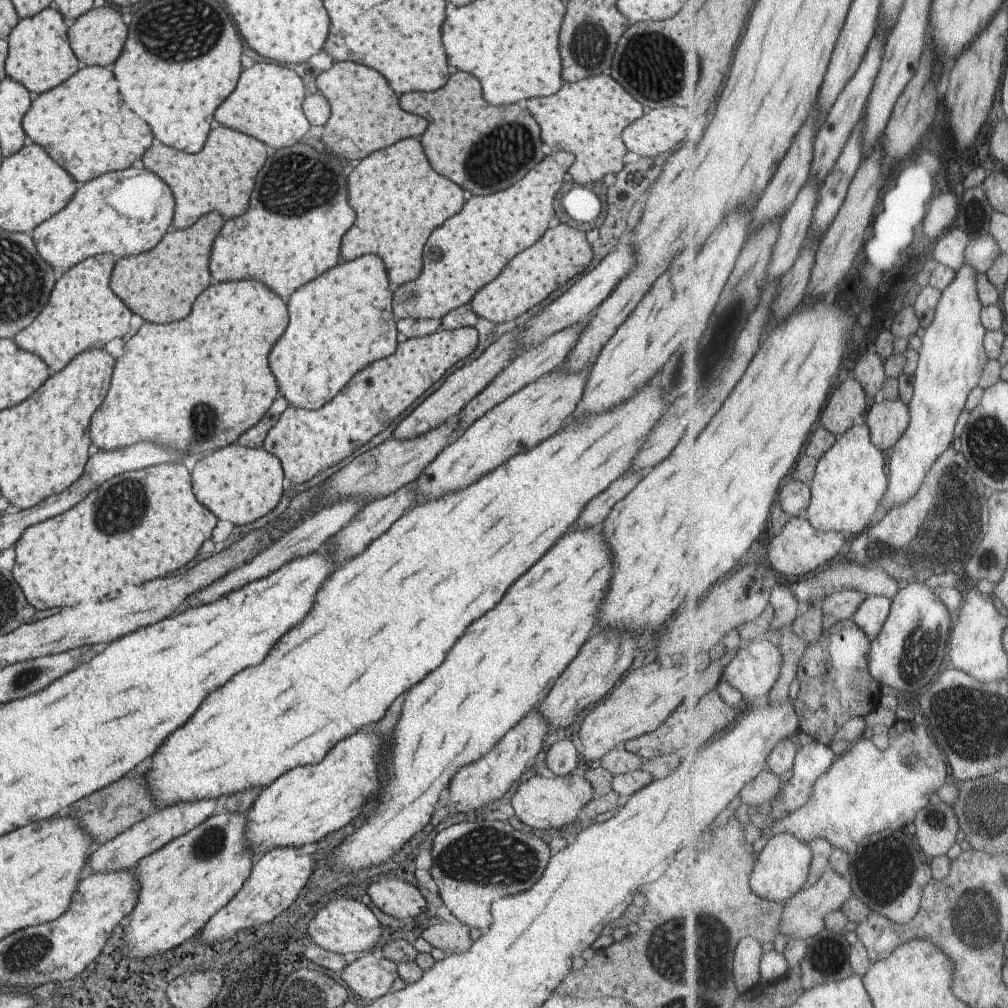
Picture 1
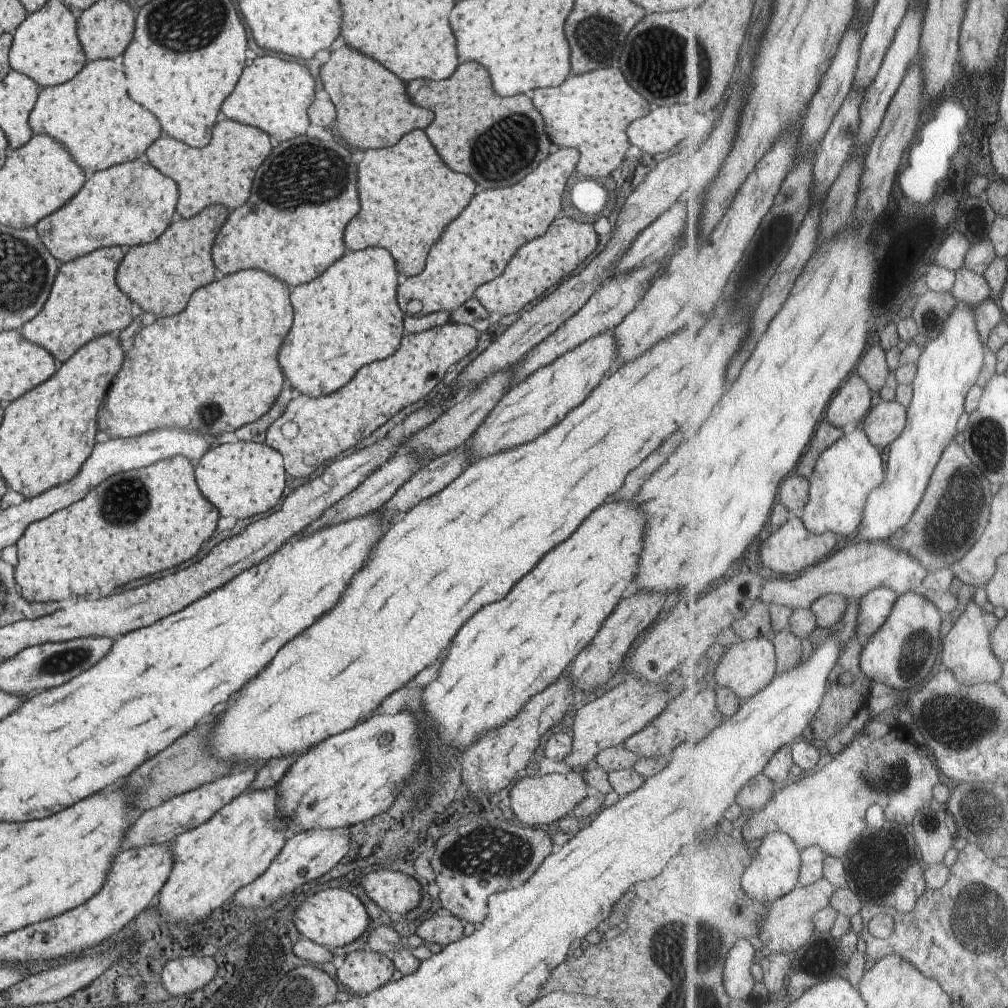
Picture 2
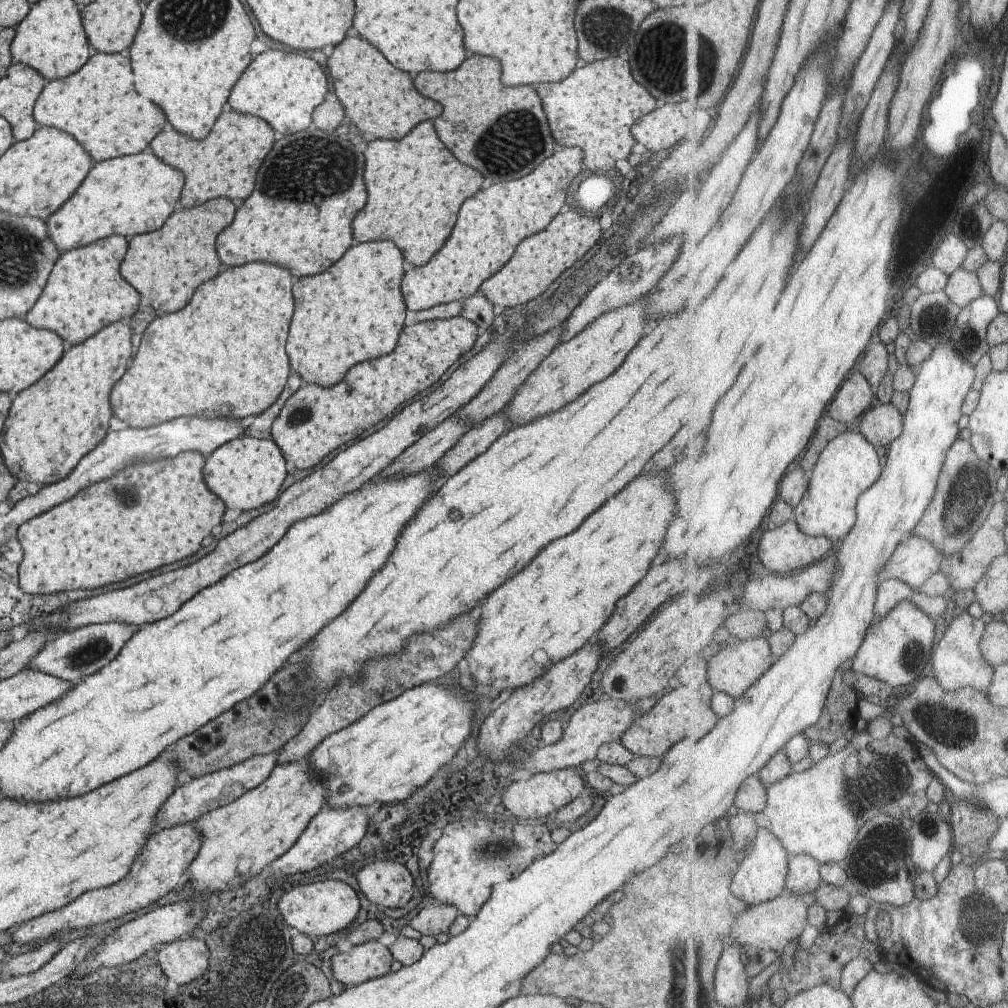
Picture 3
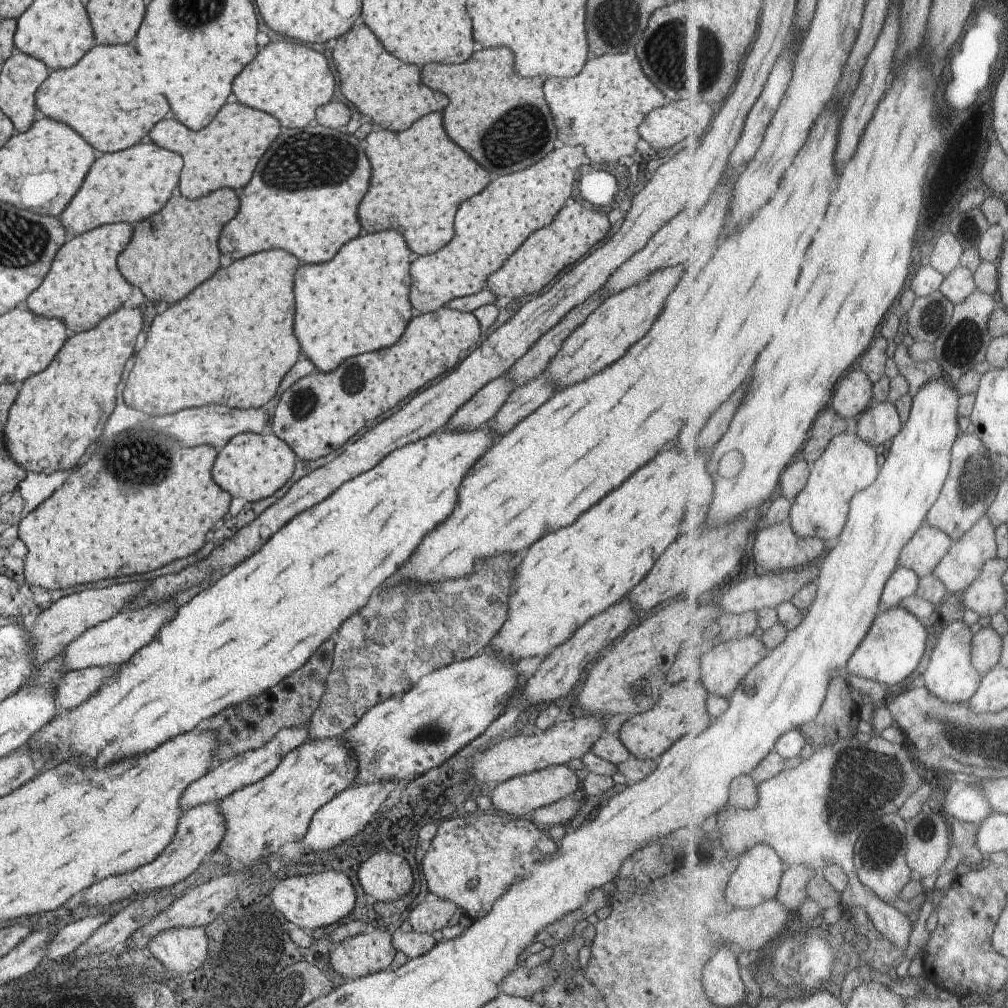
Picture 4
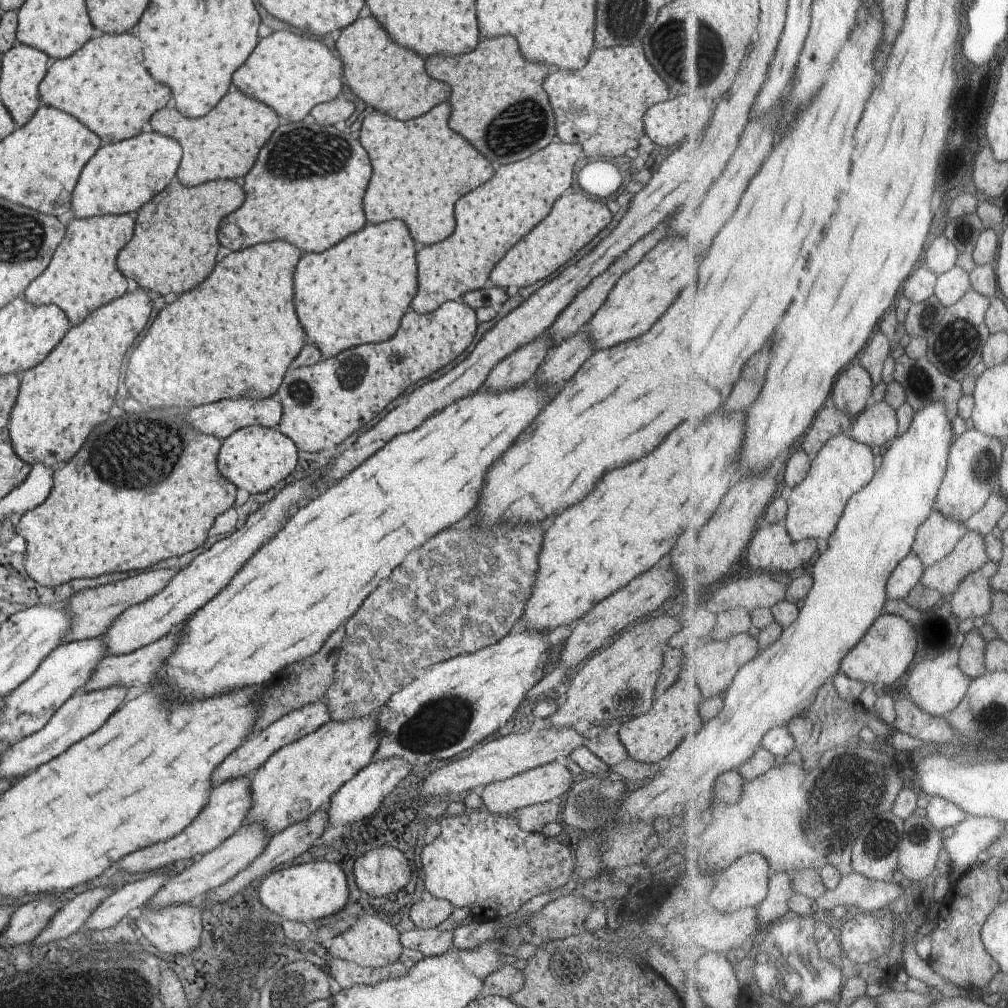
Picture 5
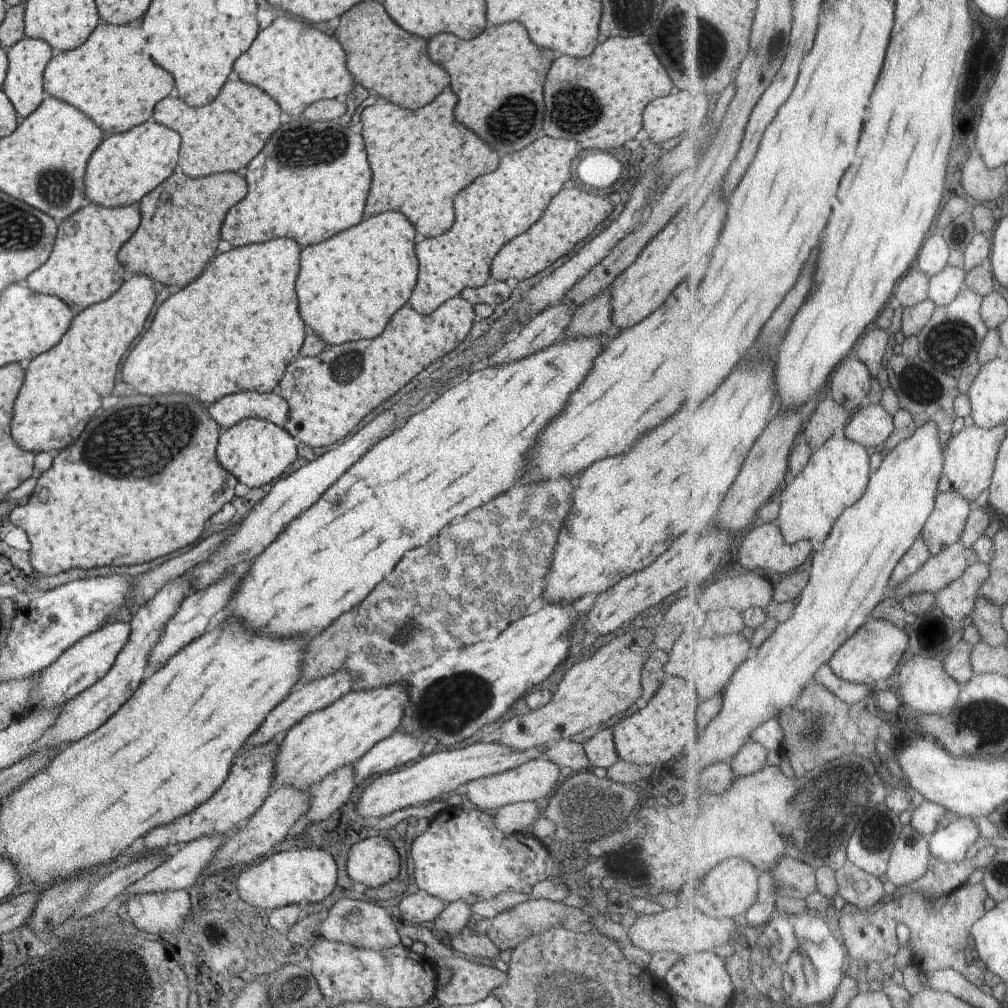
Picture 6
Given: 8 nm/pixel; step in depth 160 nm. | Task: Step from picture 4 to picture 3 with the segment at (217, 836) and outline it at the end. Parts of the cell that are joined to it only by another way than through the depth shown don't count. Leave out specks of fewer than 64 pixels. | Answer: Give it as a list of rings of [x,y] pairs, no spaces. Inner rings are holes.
[[[194,822],[151,833],[143,844],[143,852],[139,852],[139,856],[133,860],[127,876],[111,886],[83,892],[59,910],[26,921],[11,934],[11,940],[17,944],[41,942],[57,936],[57,932],[88,930],[90,925],[115,920],[139,908],[146,909],[182,883],[187,866],[193,862],[199,848],[201,848],[201,834],[195,828]]]

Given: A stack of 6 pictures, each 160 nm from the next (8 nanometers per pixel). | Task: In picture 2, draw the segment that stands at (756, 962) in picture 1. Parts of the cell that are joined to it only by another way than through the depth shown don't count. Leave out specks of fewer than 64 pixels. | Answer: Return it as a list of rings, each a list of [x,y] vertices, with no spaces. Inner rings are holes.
[[[751,939],[739,940],[725,962],[725,988],[733,1000],[745,1000],[753,994],[753,964],[759,957],[759,944]]]

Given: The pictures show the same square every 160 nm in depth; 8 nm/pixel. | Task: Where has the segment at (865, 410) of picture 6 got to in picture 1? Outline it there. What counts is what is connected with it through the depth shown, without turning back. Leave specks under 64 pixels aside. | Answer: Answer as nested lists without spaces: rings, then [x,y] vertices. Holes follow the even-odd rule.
[[[902,399],[885,400],[881,403],[873,401],[867,418],[867,424],[871,428],[874,444],[885,452],[888,448],[894,448],[895,444],[898,444],[899,440],[903,439],[905,432],[910,428],[912,414],[910,407]]]

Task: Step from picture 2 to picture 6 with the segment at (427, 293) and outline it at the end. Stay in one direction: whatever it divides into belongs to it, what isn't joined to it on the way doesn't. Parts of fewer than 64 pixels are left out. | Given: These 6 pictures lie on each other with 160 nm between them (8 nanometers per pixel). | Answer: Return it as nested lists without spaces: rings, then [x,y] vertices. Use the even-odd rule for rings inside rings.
[[[543,136],[517,152],[502,156],[495,170],[477,177],[460,190],[452,200],[454,221],[447,232],[414,244],[418,269],[416,283],[408,298],[407,306],[420,315],[428,315],[448,298],[456,297],[464,288],[480,287],[487,282],[490,278],[490,262],[495,253],[506,242],[521,235],[540,220],[552,197],[563,189],[563,184],[569,180],[571,162],[578,151],[579,145],[575,141],[555,140]]]

